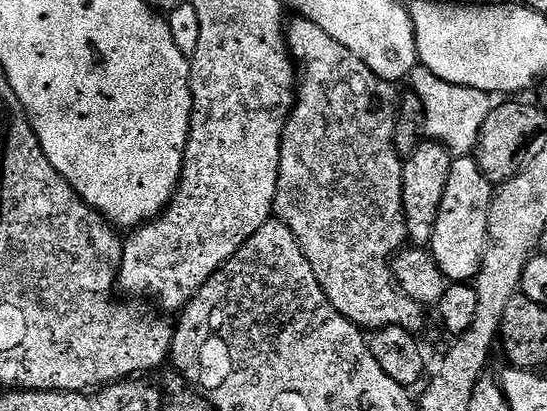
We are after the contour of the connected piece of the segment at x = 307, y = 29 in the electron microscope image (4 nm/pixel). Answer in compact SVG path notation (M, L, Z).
M298 16L292 17L286 23L285 37L287 40L287 49L291 51L292 59L297 63L301 71L301 85L297 90L295 108L287 118L287 127L283 130L283 139L281 140L281 168L279 169L279 179L277 180L277 196L275 197L274 217L278 221L285 223L289 232L297 240L301 252L305 252L305 260L309 260L309 268L313 268L313 276L317 276L317 284L325 292L329 304L341 312L341 316L348 318L353 325L362 328L364 331L384 330L387 326L400 326L412 332L419 332L423 326L424 307L418 302L413 301L409 295L403 293L391 272L393 259L399 251L404 249L408 241L407 225L405 224L405 212L403 211L403 163L404 159L400 158L397 148L395 147L395 118L399 114L399 104L401 94L392 83L381 80L366 66L349 52L329 32L317 28L307 18Z

